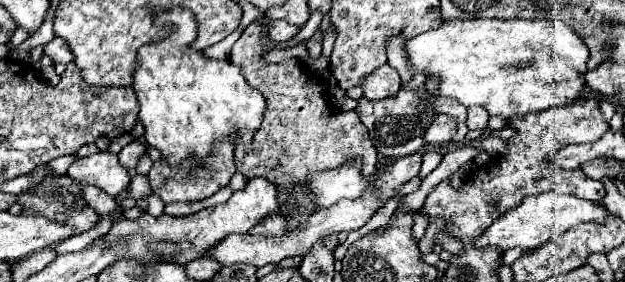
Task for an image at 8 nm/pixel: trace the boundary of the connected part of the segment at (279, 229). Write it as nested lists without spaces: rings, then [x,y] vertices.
[[[268,215],[260,225],[252,227],[250,233],[252,235],[264,235],[264,237],[284,235],[286,233],[286,225],[288,225],[288,221],[282,215]]]

